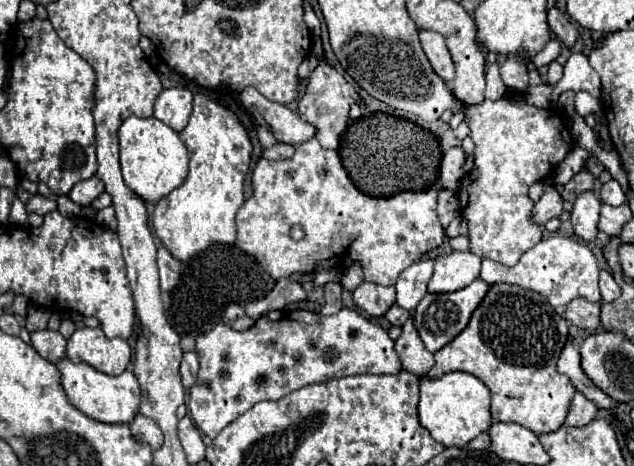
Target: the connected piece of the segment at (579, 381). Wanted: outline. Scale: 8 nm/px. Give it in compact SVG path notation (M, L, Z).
M568 335L568 339L566 339L566 345L564 345L564 349L562 349L562 353L560 353L560 359L558 359L558 363L556 363L556 371L558 373L562 373L562 375L566 375L570 381L572 381L572 385L576 387L576 391L580 391L586 399L590 399L592 403L596 403L596 407L600 407L600 409L612 409L612 407L616 407L618 403L614 401L614 399L610 399L604 391L600 391L588 377L586 377L586 373L582 371L582 367L580 367L580 353L578 353L578 349L572 345L572 335Z

